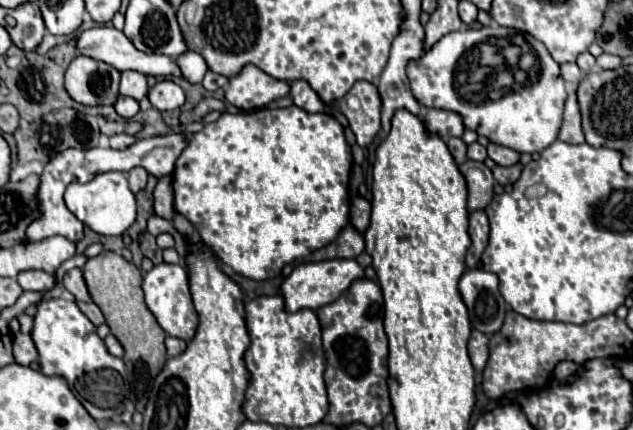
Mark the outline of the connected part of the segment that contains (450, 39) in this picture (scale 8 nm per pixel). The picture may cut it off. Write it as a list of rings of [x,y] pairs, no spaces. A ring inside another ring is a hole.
[[[491,26],[449,32],[439,42],[435,42],[427,52],[423,52],[419,60],[411,60],[407,64],[407,78],[411,82],[413,96],[419,104],[427,108],[457,112],[465,128],[475,130],[479,136],[489,138],[489,142],[493,144],[507,146],[519,154],[535,154],[543,152],[557,140],[563,122],[563,104],[567,100],[565,80],[559,74],[559,64],[551,58],[547,48],[539,40],[527,36],[525,32]],[[493,38],[499,44],[521,44],[525,52],[535,52],[535,64],[531,72],[533,78],[527,88],[489,90],[493,78],[491,74],[483,76],[489,68],[481,66],[481,46],[485,42],[493,42]]]

